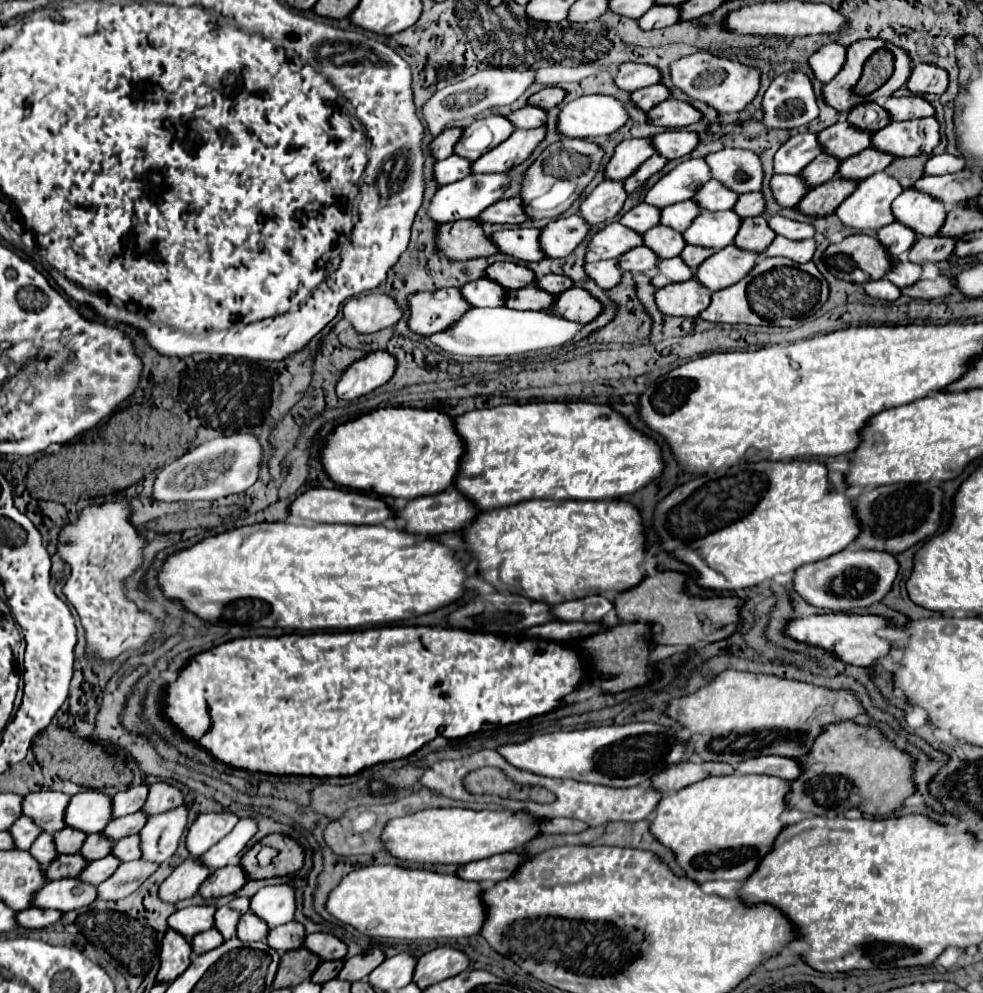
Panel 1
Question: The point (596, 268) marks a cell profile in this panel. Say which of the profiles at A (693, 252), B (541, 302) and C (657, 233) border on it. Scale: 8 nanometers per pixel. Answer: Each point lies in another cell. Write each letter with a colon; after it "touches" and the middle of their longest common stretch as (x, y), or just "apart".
A: apart
B: apart
C: apart

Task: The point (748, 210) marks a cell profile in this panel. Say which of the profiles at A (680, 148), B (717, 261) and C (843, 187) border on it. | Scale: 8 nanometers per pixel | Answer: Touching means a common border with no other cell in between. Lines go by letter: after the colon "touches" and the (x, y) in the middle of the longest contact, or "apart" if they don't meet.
A: apart
B: apart
C: apart

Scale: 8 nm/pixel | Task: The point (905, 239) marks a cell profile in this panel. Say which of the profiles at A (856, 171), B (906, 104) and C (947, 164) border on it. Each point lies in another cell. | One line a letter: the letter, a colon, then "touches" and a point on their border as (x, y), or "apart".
A: apart
B: apart
C: apart

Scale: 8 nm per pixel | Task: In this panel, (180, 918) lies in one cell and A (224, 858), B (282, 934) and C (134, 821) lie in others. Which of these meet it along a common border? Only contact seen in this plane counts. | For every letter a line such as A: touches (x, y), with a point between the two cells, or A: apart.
A: apart
B: apart
C: apart

